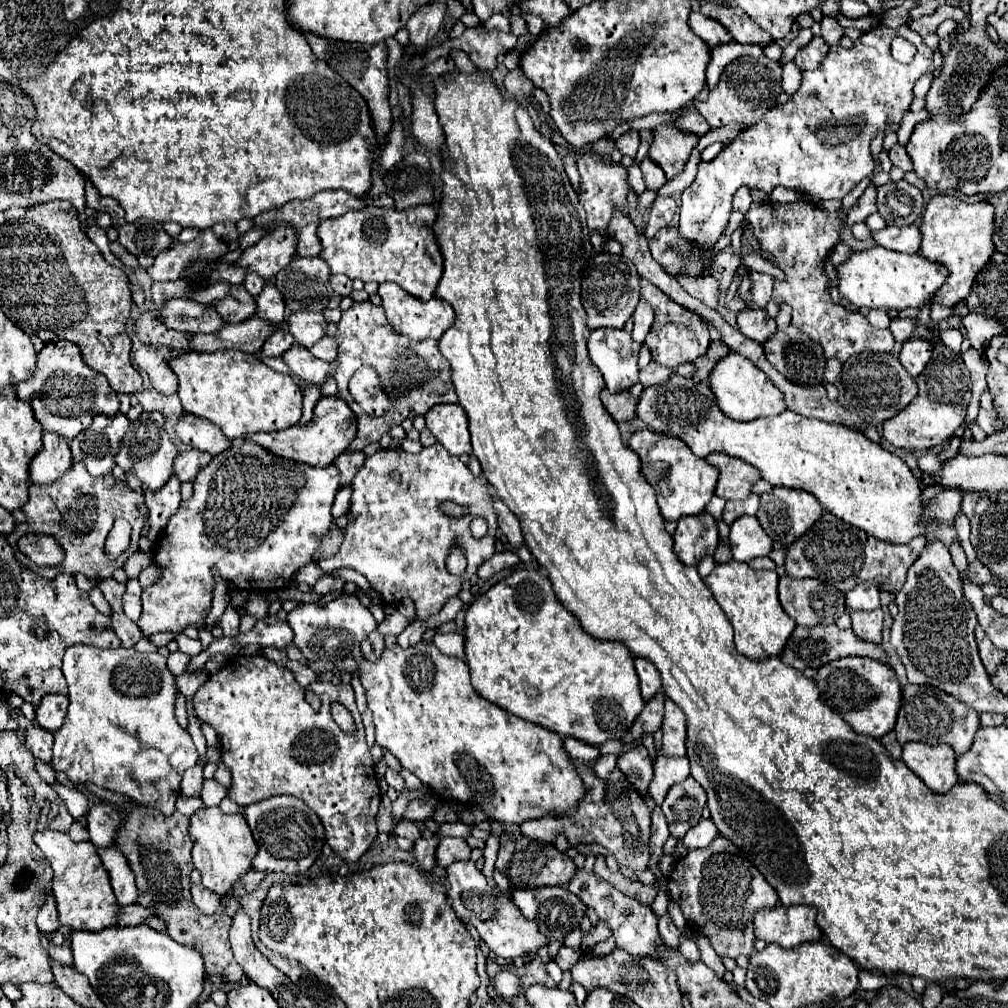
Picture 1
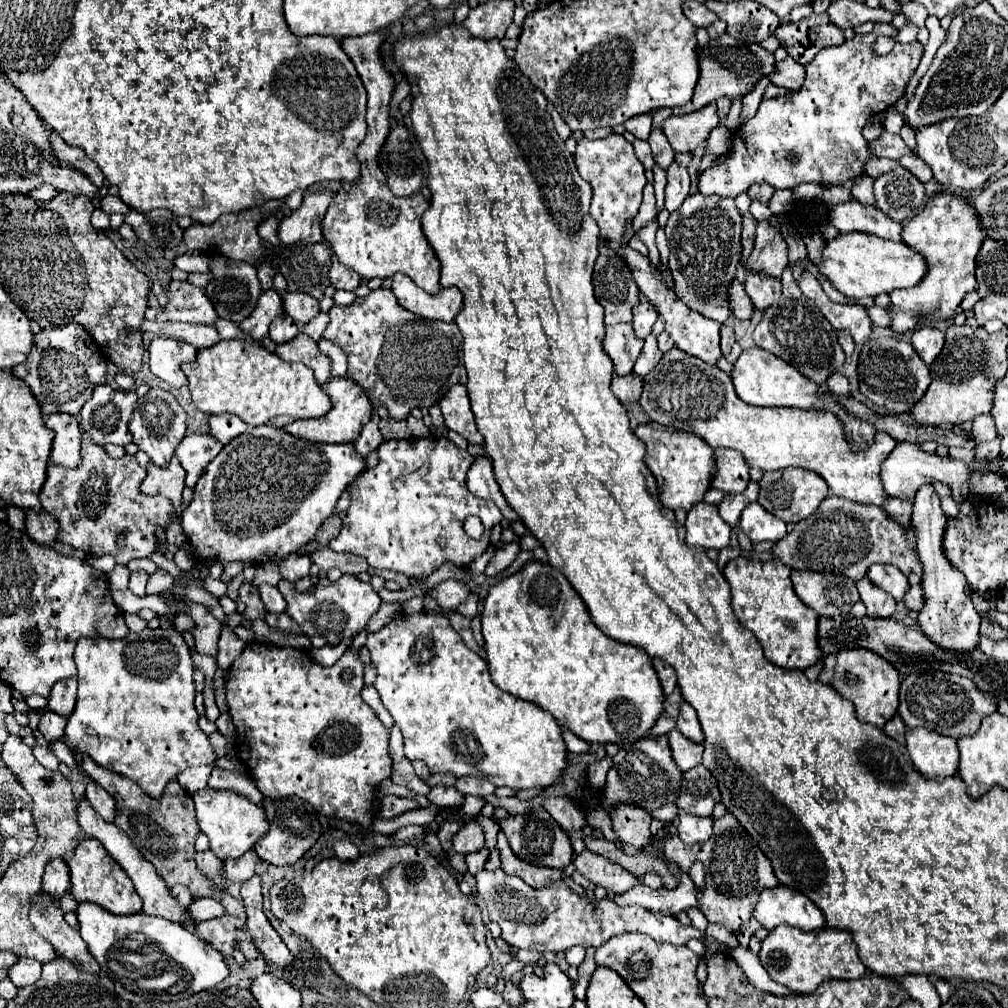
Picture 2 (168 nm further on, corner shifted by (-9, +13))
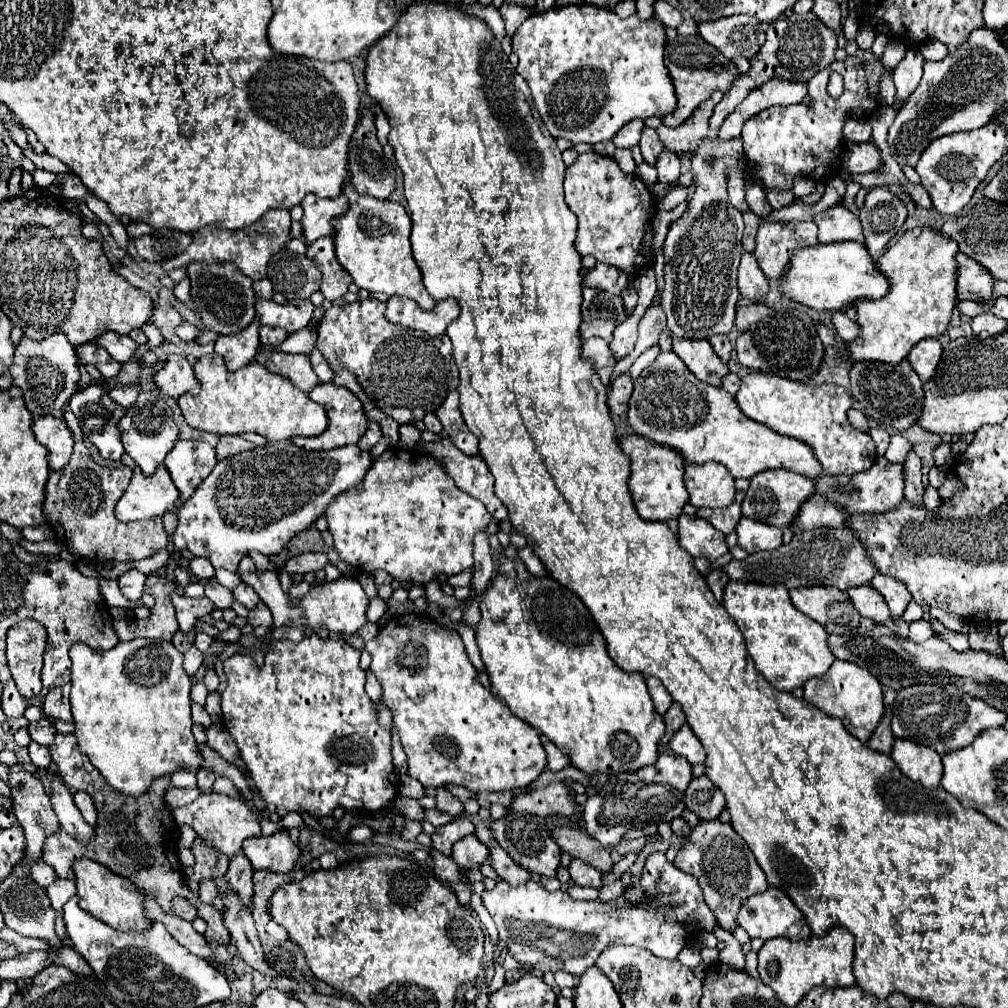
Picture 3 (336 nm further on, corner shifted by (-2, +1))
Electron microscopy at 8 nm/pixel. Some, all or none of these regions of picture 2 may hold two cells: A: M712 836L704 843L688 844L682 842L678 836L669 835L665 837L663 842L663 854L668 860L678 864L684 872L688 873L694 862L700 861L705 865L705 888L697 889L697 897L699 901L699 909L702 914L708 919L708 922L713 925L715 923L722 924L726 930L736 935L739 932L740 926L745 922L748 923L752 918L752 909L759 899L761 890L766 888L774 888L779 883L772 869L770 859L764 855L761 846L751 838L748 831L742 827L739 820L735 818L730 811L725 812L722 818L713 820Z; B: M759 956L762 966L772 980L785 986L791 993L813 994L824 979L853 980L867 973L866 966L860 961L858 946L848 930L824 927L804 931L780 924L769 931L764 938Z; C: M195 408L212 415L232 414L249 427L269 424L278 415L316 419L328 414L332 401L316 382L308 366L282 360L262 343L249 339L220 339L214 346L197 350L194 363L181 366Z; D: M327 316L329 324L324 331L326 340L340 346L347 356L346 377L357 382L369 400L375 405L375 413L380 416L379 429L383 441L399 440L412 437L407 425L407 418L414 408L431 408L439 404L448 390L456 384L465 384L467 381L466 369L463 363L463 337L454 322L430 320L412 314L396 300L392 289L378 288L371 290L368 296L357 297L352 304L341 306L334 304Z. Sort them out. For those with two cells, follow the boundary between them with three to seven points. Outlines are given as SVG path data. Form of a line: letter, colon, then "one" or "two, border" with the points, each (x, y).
A: one
B: one
C: one
D: two, border (376, 406), (379, 403), (382, 404), (388, 414), (396, 420), (406, 419)

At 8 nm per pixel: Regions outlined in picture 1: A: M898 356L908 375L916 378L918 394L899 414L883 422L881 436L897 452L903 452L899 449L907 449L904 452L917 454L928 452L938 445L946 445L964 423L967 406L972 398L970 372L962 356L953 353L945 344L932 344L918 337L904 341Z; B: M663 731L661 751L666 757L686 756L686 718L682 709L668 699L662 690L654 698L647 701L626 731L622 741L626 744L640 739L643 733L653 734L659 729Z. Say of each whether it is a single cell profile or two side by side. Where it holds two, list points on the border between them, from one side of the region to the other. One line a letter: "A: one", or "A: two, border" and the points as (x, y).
A: two, border (933, 344), (931, 355), (926, 365), (916, 377)
B: two, border (665, 697), (663, 699), (661, 727)

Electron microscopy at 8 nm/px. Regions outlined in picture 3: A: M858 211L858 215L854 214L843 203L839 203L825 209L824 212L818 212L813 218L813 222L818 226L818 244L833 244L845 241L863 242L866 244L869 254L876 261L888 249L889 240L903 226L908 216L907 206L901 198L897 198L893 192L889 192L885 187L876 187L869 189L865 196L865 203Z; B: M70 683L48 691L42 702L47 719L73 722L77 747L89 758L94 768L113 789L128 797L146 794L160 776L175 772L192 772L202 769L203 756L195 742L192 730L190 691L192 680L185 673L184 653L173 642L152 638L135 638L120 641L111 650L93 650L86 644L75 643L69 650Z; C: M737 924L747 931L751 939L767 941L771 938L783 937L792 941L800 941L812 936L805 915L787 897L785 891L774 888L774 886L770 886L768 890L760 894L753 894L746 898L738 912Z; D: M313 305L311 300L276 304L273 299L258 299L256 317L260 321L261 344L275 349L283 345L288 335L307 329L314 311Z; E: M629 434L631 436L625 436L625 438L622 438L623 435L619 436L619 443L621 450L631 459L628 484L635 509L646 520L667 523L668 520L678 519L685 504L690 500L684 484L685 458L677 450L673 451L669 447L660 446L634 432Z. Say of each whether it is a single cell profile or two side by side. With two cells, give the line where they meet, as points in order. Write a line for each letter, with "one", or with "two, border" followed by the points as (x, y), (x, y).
A: two, border (858, 214), (863, 230), (864, 242)
B: two, border (70, 683), (69, 705), (72, 720)
C: one
D: two, border (260, 325), (266, 324), (280, 327), (288, 334)
E: one

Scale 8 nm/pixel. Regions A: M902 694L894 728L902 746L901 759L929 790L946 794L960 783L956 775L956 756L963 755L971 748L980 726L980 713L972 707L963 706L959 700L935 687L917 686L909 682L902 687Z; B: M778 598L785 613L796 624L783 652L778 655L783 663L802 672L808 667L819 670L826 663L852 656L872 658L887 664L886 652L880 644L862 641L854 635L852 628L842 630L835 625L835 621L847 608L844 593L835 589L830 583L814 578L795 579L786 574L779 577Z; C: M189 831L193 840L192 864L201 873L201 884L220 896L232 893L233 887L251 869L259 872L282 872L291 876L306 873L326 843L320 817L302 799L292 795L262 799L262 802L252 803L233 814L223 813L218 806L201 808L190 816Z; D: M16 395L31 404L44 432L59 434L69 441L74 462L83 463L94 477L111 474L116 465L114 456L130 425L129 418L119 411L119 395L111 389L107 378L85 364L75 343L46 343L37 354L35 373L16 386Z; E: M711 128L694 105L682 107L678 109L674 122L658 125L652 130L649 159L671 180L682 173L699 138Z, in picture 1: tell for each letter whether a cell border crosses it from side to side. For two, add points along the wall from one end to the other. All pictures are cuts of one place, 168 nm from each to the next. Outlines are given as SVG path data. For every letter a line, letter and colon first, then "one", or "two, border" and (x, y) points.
A: two, border (902, 746), (910, 741), (920, 741), (933, 745), (945, 742), (956, 755)
B: two, border (834, 624), (820, 623), (810, 626), (796, 626)
C: two, border (241, 810), (257, 846), (257, 852), (251, 861), (252, 868)
D: two, border (120, 412), (113, 415), (98, 414), (91, 421), (90, 425), (69, 441)
E: two, border (670, 123), (685, 131), (699, 137)

